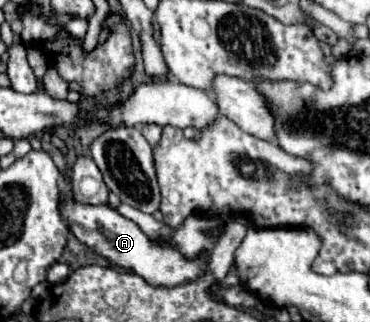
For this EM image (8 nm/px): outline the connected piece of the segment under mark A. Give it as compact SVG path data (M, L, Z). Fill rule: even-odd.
M68 181L64 183L60 207L62 207L62 215L68 219L70 231L74 233L74 237L78 241L88 245L96 255L108 259L110 263L134 271L136 275L140 275L142 279L146 279L154 287L168 287L170 289L170 287L186 285L186 283L192 283L208 273L208 267L206 267L210 263L208 253L200 253L198 257L188 259L180 253L178 247L170 245L168 241L150 239L134 221L122 217L116 209L112 209L108 205L82 205L82 203L72 201ZM88 225L108 225L108 229L94 233L94 231L88 231Z

